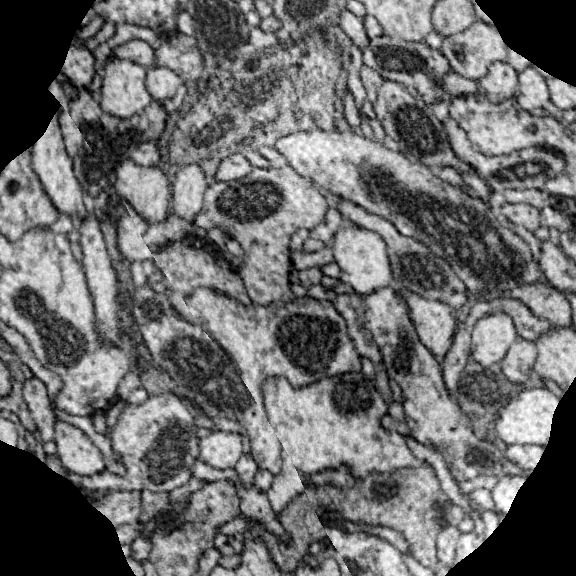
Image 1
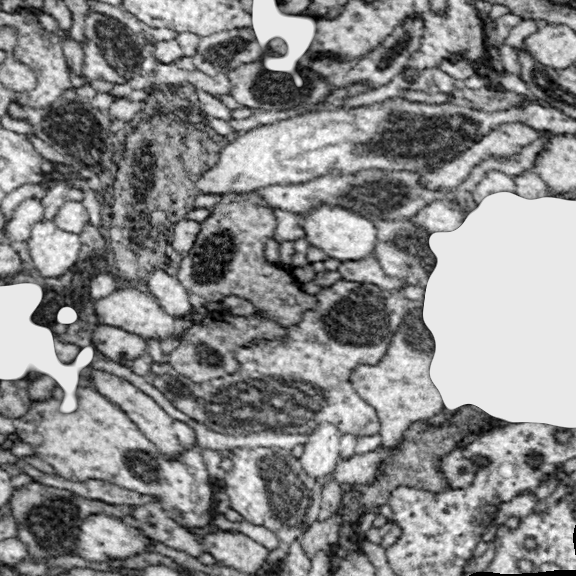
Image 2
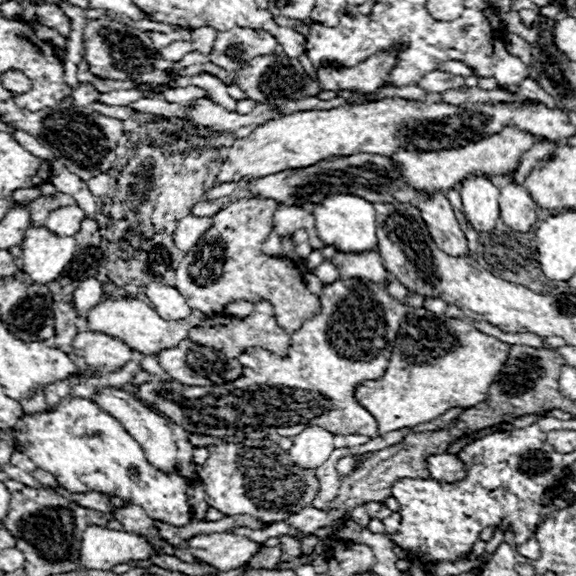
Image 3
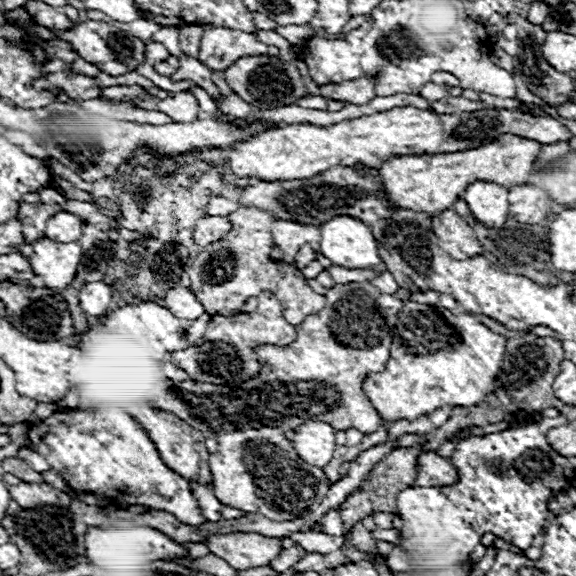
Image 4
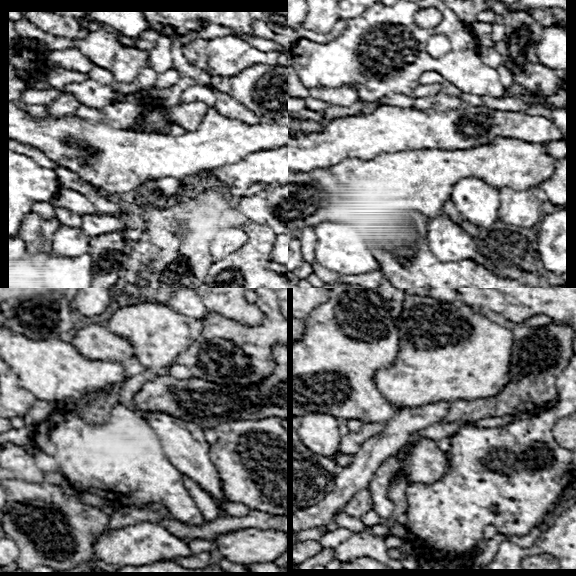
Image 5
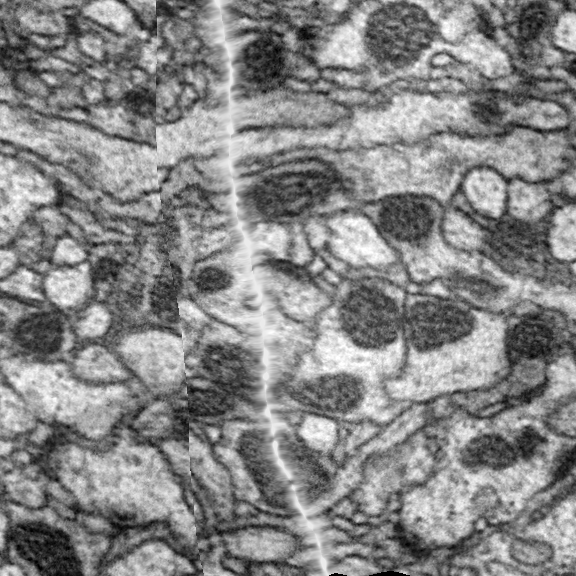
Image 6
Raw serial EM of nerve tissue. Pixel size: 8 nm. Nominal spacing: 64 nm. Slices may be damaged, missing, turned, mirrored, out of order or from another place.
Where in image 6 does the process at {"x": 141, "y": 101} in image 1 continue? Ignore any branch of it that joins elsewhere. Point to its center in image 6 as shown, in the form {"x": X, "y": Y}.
{"x": 70, "y": 289}

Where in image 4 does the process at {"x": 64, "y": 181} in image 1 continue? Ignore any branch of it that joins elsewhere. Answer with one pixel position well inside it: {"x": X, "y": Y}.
{"x": 46, "y": 371}

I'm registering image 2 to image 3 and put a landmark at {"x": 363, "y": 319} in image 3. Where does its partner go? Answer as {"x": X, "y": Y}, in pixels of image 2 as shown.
{"x": 366, "y": 311}

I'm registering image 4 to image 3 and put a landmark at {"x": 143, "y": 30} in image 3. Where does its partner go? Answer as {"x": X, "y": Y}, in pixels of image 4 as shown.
{"x": 133, "y": 29}

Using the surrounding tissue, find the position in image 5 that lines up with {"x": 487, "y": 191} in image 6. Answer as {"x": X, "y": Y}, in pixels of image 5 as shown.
{"x": 477, "y": 200}

